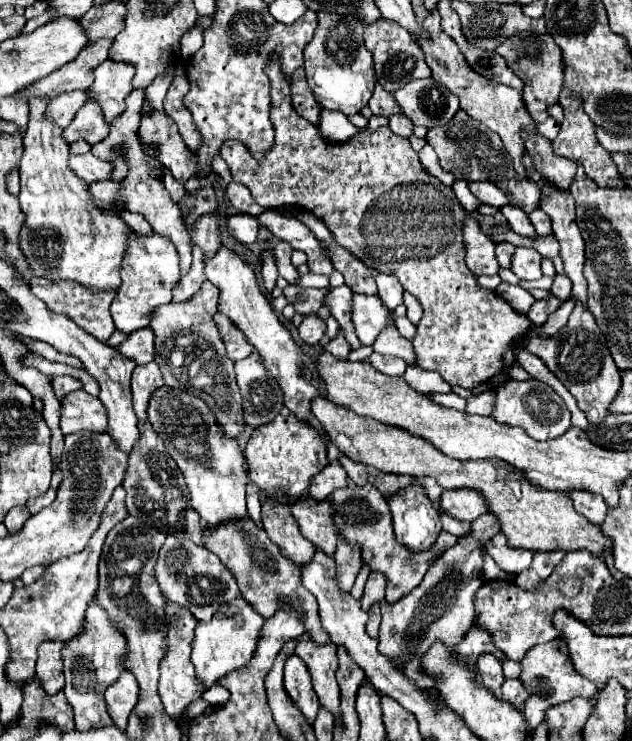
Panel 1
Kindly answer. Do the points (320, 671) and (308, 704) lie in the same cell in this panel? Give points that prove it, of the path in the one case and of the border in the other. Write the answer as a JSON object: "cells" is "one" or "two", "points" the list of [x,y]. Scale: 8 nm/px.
{"cells":"two","points":[[294,653],[307,665],[309,674],[311,675],[313,690],[315,690],[315,694],[319,699],[320,707]]}

